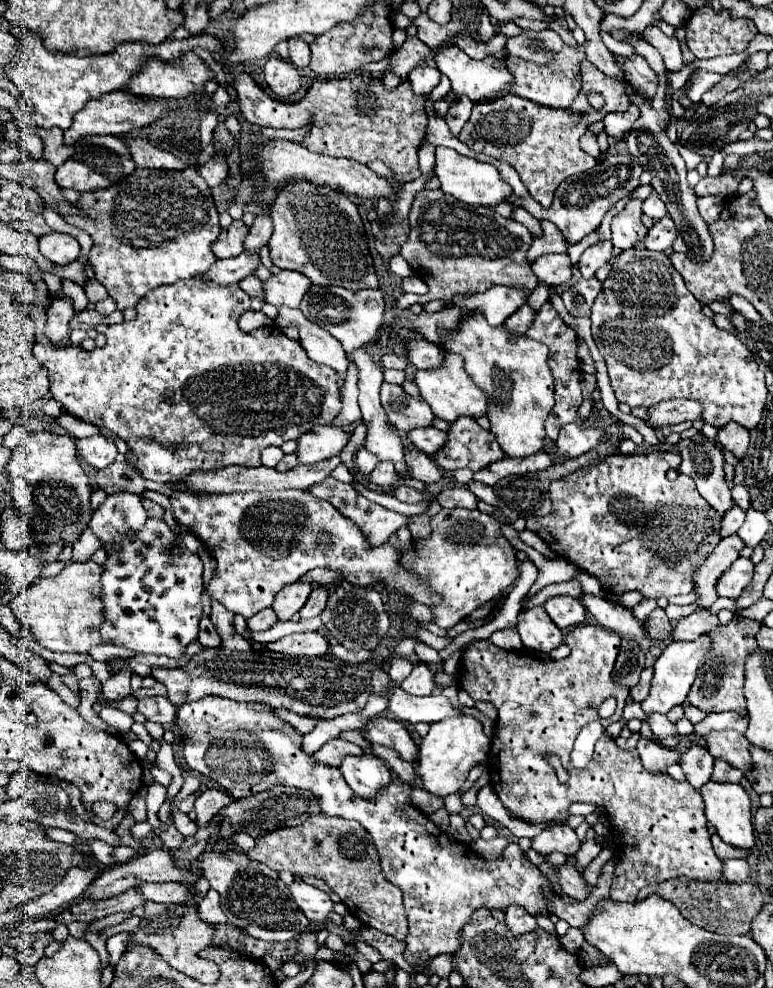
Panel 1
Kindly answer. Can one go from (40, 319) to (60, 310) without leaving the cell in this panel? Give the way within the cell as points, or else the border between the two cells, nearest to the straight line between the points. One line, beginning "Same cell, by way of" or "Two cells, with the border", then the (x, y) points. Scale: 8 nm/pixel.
Two cells, with the border (46, 310), (46, 325), (44, 326), (43, 335), (48, 339), (49, 343), (52, 343), (54, 346), (58, 347)

